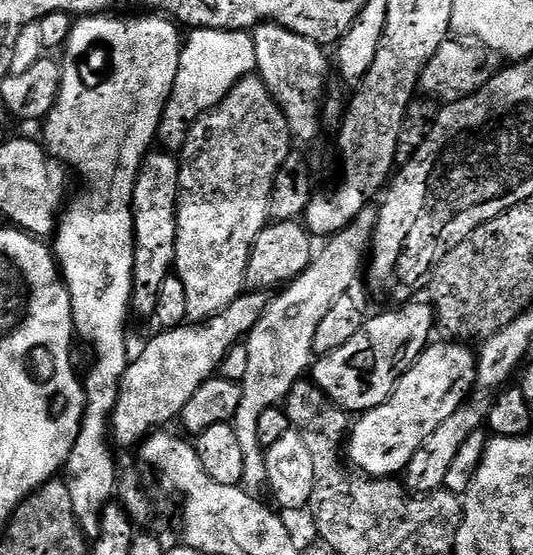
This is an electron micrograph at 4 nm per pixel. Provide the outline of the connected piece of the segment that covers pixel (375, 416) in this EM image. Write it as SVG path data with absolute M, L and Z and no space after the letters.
M443 341L447 343L432 342L420 354L419 359L411 368L403 374L401 381L395 387L395 392L389 396L381 405L377 405L371 411L364 411L354 420L353 426L349 431L349 438L345 443L345 455L349 460L350 466L356 472L362 473L372 479L390 479L404 474L417 449L445 421L457 413L457 409L468 402L470 391L476 390L475 386L475 367L477 355L474 350L470 351L470 346L464 345L459 341Z

